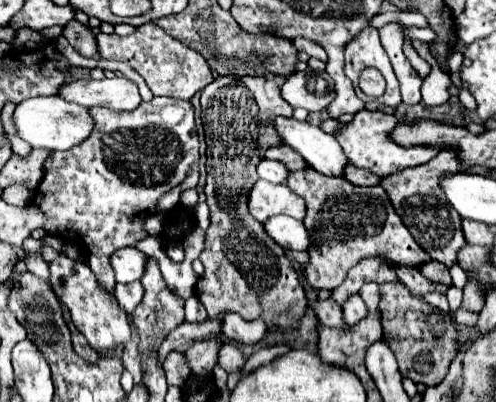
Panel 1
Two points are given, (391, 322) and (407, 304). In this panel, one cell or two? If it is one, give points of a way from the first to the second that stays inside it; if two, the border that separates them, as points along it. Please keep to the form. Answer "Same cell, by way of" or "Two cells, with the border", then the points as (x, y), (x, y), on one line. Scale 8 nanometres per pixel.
Same cell, by way of (394, 322), (400, 314)

